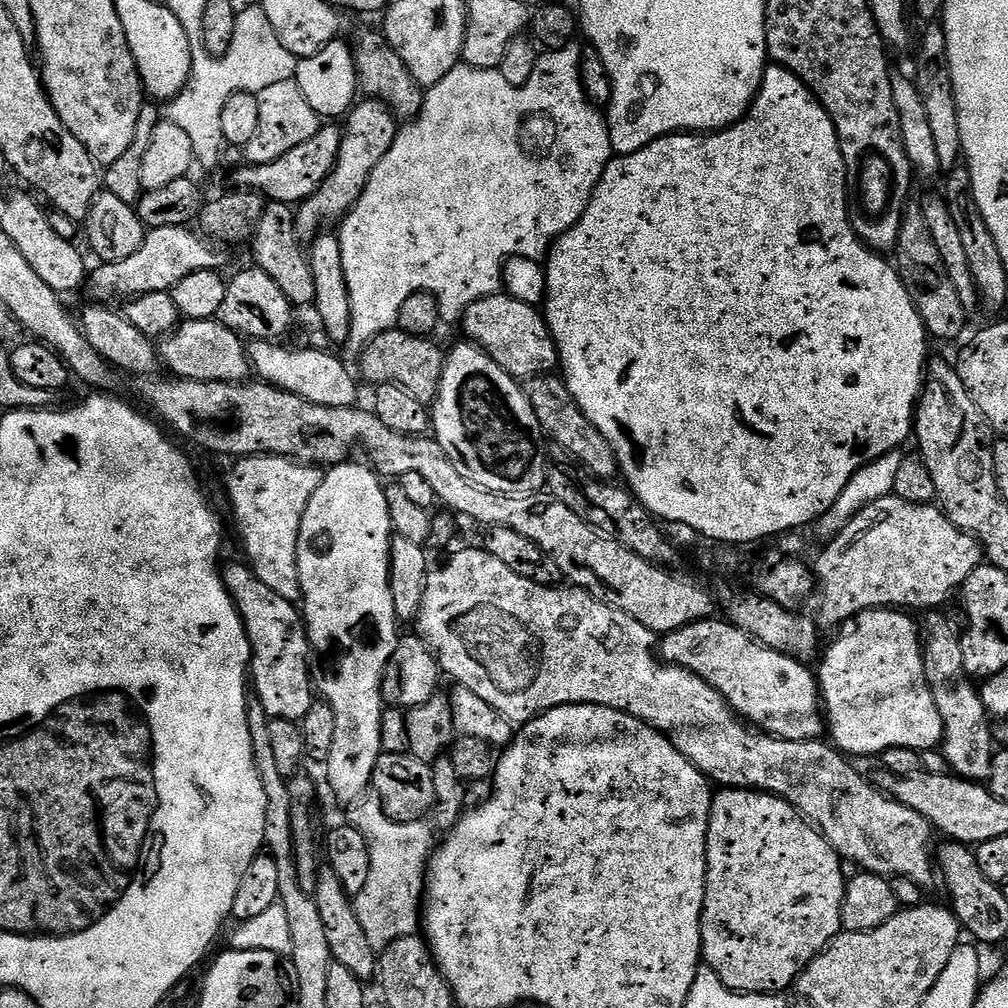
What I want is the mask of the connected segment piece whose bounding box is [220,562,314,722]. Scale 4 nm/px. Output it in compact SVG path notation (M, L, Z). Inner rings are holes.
M247 563L224 564L220 573L226 594L234 602L252 647L250 684L269 720L299 722L314 703L314 672L308 669L310 645L301 609L270 590Z

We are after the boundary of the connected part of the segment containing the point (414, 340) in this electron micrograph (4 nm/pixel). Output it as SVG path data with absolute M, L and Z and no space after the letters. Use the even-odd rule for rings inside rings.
M399 330L378 334L364 345L364 350L358 357L359 375L364 375L372 386L398 386L398 390L406 390L406 394L418 398L418 402L425 406L431 405L440 389L446 355L445 349L440 349L434 341L432 338L411 336Z

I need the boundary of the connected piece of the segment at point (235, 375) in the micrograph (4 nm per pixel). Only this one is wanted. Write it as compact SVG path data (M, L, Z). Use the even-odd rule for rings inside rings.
M219 319L184 320L177 324L173 332L161 339L158 356L169 368L173 377L182 380L201 380L202 382L230 382L238 384L247 381L250 365L246 344L234 330L230 330Z

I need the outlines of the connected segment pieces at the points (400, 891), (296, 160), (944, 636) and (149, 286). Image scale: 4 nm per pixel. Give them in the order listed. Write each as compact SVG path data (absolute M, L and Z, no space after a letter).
M375 798L357 800L349 812L352 813L346 816L347 823L366 838L366 846L370 850L370 874L366 877L366 887L362 894L354 897L352 905L366 933L366 942L370 942L372 949L379 954L390 946L390 942L415 936L421 931L426 873L434 851L434 828L424 820L394 822Z
M325 123L318 130L318 134L314 134L314 138L302 142L302 146L294 146L290 154L282 154L282 158L274 162L243 166L244 168L238 169L235 187L249 192L258 192L268 202L289 206L303 204L322 186L322 182L326 182L326 178L338 162L338 150L342 146L344 133L332 124L335 123Z
M932 610L925 616L928 617L922 620L924 673L934 706L938 706L938 714L944 723L944 761L964 780L987 781L994 755L994 724L984 709L973 677L968 675L962 662L961 633L958 628L956 632L957 625L943 611Z
M191 227L154 228L145 235L142 246L130 254L130 258L122 258L122 262L113 264L101 263L100 268L91 269L86 284L97 301L112 302L115 296L135 298L142 294L155 292L171 292L173 286L182 282L186 274L194 274L198 270L223 269L224 256L219 247L213 246L207 239L201 238Z

